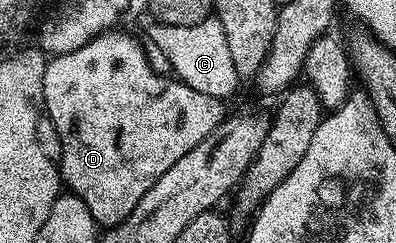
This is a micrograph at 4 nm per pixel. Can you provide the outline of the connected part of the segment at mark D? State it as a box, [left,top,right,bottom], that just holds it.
[42,32,224,227]

